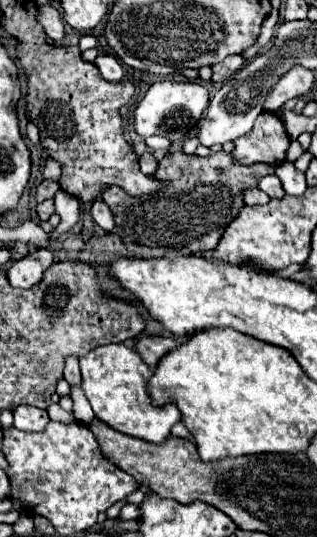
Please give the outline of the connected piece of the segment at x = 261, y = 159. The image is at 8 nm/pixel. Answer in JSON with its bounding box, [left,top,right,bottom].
[232,113,290,165]

